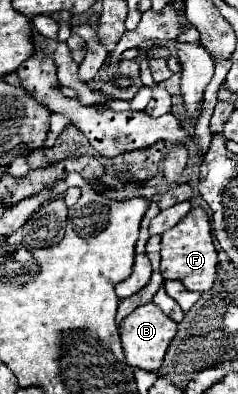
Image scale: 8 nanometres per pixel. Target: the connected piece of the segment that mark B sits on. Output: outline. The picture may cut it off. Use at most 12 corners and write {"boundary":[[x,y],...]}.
{"boundary":[[158,305],[120,323],[126,363],[158,371],[176,323]]}

